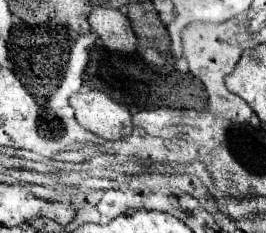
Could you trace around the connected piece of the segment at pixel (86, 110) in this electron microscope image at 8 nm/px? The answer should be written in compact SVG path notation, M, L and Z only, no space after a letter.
M82 90L74 94L72 108L78 124L96 136L118 140L132 132L130 110L100 90Z

